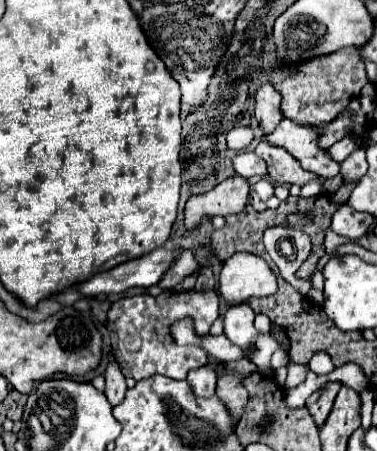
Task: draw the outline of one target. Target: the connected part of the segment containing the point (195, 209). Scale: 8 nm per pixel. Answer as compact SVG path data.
M233 176L217 184L205 194L193 194L183 208L183 224L187 230L199 228L205 218L237 214L249 200L249 184L241 176Z

